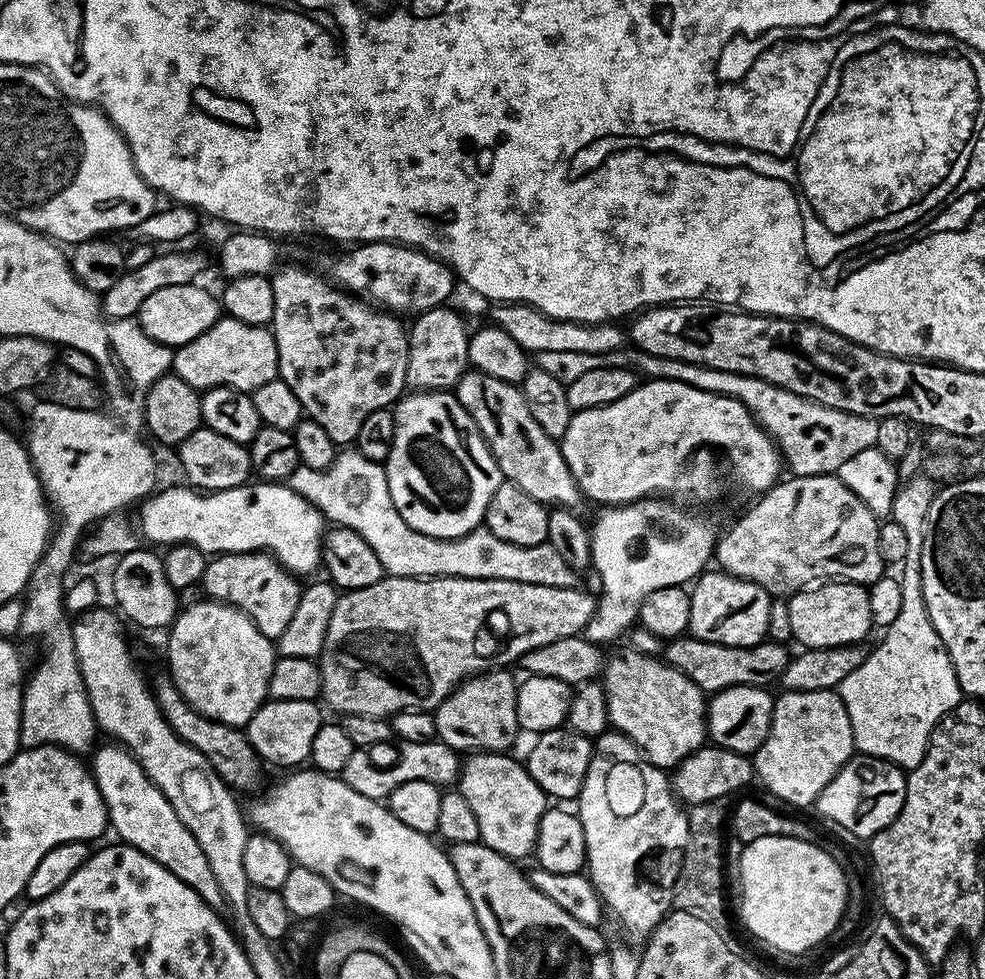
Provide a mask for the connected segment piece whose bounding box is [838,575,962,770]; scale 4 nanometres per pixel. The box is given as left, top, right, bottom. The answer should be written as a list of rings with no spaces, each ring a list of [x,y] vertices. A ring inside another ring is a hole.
[[[899,577],[902,594],[902,606],[898,618],[886,628],[884,641],[877,646],[876,652],[843,680],[839,686],[840,699],[844,701],[850,714],[853,726],[853,742],[855,751],[866,756],[876,756],[879,760],[888,760],[902,769],[917,768],[922,762],[924,752],[928,749],[928,739],[934,726],[948,712],[953,712],[960,704],[962,693],[960,683],[954,674],[952,659],[944,649],[942,638],[938,638],[938,630],[930,622],[930,614],[926,610],[926,602],[922,594],[919,579],[910,580]]]

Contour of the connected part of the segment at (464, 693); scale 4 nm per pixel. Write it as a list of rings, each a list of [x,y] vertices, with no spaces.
[[[508,670],[482,672],[477,675],[470,675],[463,682],[457,684],[447,698],[434,709],[439,739],[460,754],[468,754],[473,750],[483,748],[488,750],[507,749],[506,746],[511,742],[512,735],[518,732],[520,728],[518,712],[516,711],[518,680],[517,677],[512,677],[510,672]]]

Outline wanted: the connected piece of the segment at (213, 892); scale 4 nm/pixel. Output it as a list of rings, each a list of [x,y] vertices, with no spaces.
[[[106,743],[108,744],[99,745],[93,751],[90,767],[99,792],[103,796],[104,805],[107,806],[109,823],[114,832],[116,828],[117,834],[120,835],[117,837],[123,843],[129,844],[131,848],[137,848],[142,854],[146,854],[162,866],[166,866],[166,870],[170,870],[170,874],[182,878],[182,882],[186,882],[186,886],[190,886],[194,890],[194,894],[198,894],[198,898],[202,898],[202,902],[206,902],[214,909],[223,909],[225,902],[222,886],[218,886],[218,878],[214,878],[214,870],[210,870],[210,862],[206,862],[206,854],[202,854],[202,846],[198,842],[198,838],[194,838],[194,834],[190,834],[190,830],[184,825],[182,818],[178,818],[174,806],[170,806],[170,802],[166,802],[162,792],[150,782],[136,759],[120,745]]]

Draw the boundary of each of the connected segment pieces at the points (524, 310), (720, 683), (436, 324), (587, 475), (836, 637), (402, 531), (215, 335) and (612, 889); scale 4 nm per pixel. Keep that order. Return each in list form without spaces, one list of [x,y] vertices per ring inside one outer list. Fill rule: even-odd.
[[[519,302],[493,305],[489,319],[500,327],[522,348],[535,354],[540,351],[604,353],[627,345],[627,333],[613,323],[593,325],[570,323],[568,320],[552,320],[534,307]],[[620,328],[620,329],[619,329]]]
[[[686,634],[669,641],[663,647],[662,658],[665,663],[686,674],[706,694],[715,694],[734,685],[765,687],[774,684],[788,665],[788,650],[785,645],[773,640],[765,640],[752,647],[732,647],[722,643],[708,643]]]
[[[441,306],[434,310],[426,310],[422,315],[415,317],[411,324],[407,329],[407,387],[433,394],[439,394],[443,388],[455,389],[456,384],[470,368],[468,362],[470,328],[464,325],[463,318],[452,309],[452,306]]]
[[[645,379],[626,398],[618,398],[618,402],[610,402],[606,406],[597,408],[581,407],[582,410],[573,411],[566,427],[564,436],[559,437],[558,443],[562,458],[565,459],[566,466],[569,467],[570,474],[576,479],[576,485],[585,497],[597,500],[600,506],[615,506],[618,504],[633,504],[636,500],[652,498],[659,494],[664,498],[671,498],[684,506],[700,506],[696,504],[708,504],[711,500],[716,500],[727,488],[745,488],[748,492],[763,494],[772,485],[781,479],[780,468],[782,470],[782,457],[776,441],[772,439],[761,427],[759,421],[753,416],[741,401],[732,397],[724,397],[722,394],[708,393],[706,390],[696,389],[687,385],[686,382],[678,380]]]
[[[837,579],[835,582],[824,582],[811,590],[795,592],[788,596],[792,640],[804,648],[861,643],[865,639],[863,636],[874,628],[868,593],[869,589],[865,585]]]
[[[355,450],[341,451],[336,461],[322,470],[303,466],[296,468],[286,483],[289,488],[302,494],[302,498],[310,501],[325,521],[360,534],[378,556],[387,575],[510,579],[538,583],[539,586],[577,587],[578,573],[566,566],[554,546],[547,542],[529,548],[514,546],[514,542],[502,542],[502,538],[494,538],[494,534],[490,534],[490,530],[483,526],[456,540],[439,540],[414,530],[404,521],[402,514],[398,514],[394,498],[390,498],[385,465]]]
[[[230,315],[214,322],[205,333],[175,349],[171,371],[197,390],[226,386],[252,393],[258,386],[277,379],[280,370],[278,346],[271,327],[250,326]]]
[[[607,730],[595,737],[590,766],[578,797],[579,804],[578,817],[585,834],[588,879],[596,887],[603,907],[616,915],[617,922],[630,935],[647,937],[670,911],[670,900],[664,897],[664,892],[673,891],[689,839],[688,814],[672,790],[671,779],[665,769],[648,761],[634,741],[621,732]]]

